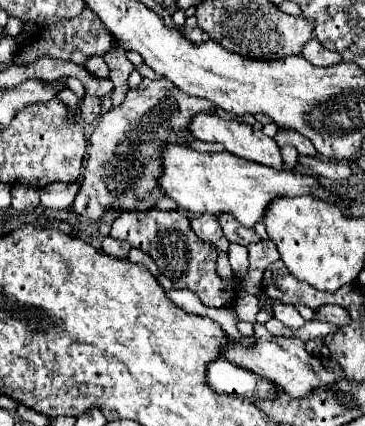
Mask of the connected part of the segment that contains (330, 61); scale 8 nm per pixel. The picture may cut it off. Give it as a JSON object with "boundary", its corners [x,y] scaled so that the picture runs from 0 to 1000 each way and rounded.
{"boundary":[[[863,92],[841,96],[841,106],[830,110],[830,134],[858,148],[858,153],[874,153],[874,157],[901,157],[901,153],[923,153],[934,148],[934,129],[879,110],[879,101],[868,101]]]}

